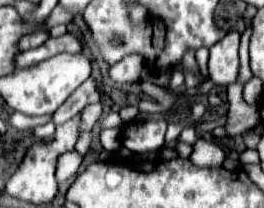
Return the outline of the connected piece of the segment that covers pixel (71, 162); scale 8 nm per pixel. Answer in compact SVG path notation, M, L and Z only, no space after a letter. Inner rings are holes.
M75 150L69 152L69 154L65 154L65 156L61 156L59 162L57 162L55 172L57 182L61 182L63 179L69 179L76 175L82 162L83 156ZM61 170L63 170L63 172L61 172Z

